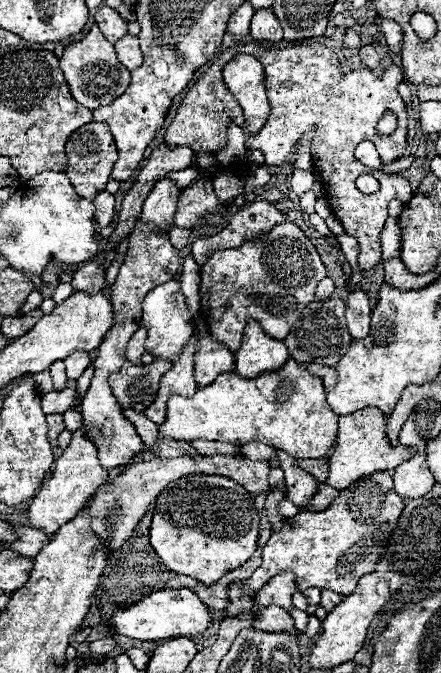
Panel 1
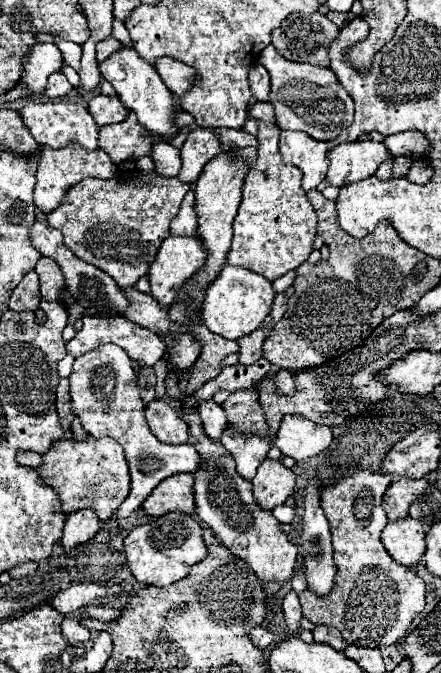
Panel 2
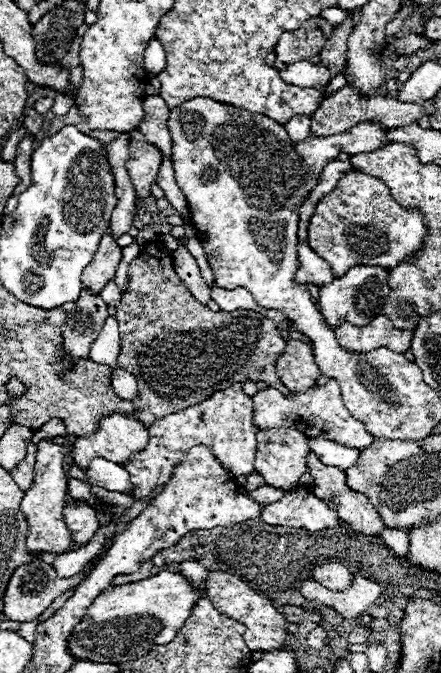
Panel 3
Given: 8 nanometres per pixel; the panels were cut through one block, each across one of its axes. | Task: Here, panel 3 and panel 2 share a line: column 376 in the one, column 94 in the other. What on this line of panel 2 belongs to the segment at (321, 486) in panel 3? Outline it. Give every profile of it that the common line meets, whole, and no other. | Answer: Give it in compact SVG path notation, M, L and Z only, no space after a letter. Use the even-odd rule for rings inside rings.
M92 508L74 512L66 518L64 524L64 536L62 536L62 548L66 554L70 554L76 546L88 542L90 538L94 538L94 534L98 532L102 524L96 518L96 512Z

